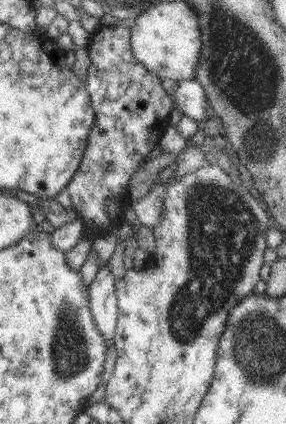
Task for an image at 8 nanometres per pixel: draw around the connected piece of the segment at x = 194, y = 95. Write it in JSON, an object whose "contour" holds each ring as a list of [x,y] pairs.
{"contour":[[[192,78],[178,80],[178,89],[173,97],[175,107],[183,116],[190,117],[194,121],[204,121],[209,101],[198,80]]]}

